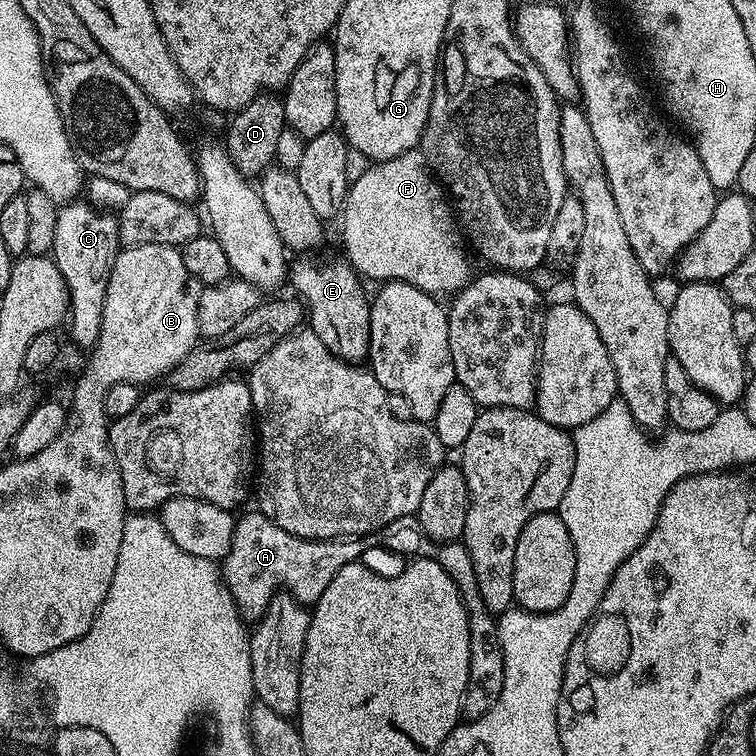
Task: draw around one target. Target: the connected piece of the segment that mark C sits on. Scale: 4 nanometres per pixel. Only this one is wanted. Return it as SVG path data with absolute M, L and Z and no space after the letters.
M69 202L58 211L51 255L68 287L66 329L78 347L91 350L98 342L102 326L102 302L116 253L120 251L120 226L115 215L99 212L88 204Z

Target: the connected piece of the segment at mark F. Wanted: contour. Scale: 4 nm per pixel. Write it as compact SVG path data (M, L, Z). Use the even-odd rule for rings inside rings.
M412 149L398 158L375 161L362 178L350 184L343 220L343 255L365 281L401 280L431 296L451 298L473 279L474 271L468 265L469 249L462 239L461 225L445 189L438 183L421 149Z

